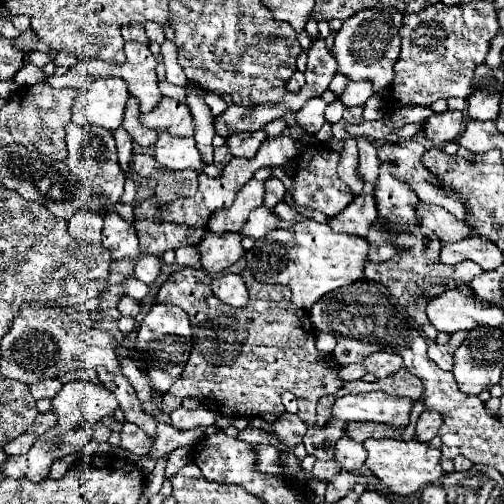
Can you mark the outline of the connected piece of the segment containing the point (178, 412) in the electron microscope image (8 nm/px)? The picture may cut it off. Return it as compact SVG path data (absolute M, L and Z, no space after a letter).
M177 407L169 413L169 417L177 429L193 429L201 425L201 419L215 419L215 413L207 407L199 407L199 409Z

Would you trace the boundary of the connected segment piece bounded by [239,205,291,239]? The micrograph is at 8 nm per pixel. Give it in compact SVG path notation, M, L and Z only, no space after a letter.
M261 205L261 207L257 207L257 209L253 209L253 211L249 213L247 223L245 223L243 229L239 231L239 235L259 239L259 237L263 237L265 233L269 233L269 231L273 231L273 229L287 229L289 225L291 225L291 223L277 219L277 217L271 213L269 207Z

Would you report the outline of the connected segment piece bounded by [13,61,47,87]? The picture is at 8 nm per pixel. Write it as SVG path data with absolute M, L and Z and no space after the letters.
M29 61L23 69L19 69L19 71L15 73L13 81L15 81L19 87L25 87L25 85L35 85L35 83L41 83L45 77L47 77L47 75L43 73L43 69L39 69L37 65L33 65L33 63Z

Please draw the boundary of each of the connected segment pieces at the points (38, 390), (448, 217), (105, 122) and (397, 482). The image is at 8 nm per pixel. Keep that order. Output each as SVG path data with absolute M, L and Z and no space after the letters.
M43 379L43 381L37 381L33 385L29 385L31 389L31 395L35 399L51 399L57 395L57 391L61 389L61 381L59 379Z
M419 203L417 215L421 225L429 227L443 243L455 243L471 237L471 229L465 223L457 221L457 217L453 217L447 209Z
M97 79L89 89L79 93L71 109L71 121L81 127L99 125L113 133L117 127L121 127L127 97L129 91L123 81Z
M367 439L365 449L369 453L365 467L375 473L383 487L387 487L393 495L407 497L417 493L421 487L429 483L437 483L443 477L441 469L441 449L431 449L419 441L397 441L397 439Z

